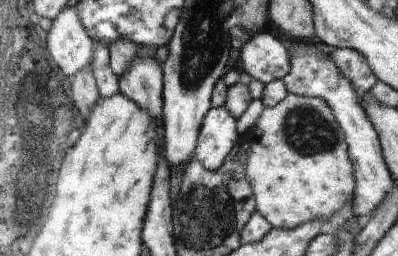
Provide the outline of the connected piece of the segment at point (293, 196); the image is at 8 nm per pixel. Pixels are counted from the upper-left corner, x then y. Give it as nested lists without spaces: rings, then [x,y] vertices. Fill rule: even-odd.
[[[288,93],[276,106],[264,108],[256,124],[246,134],[246,139],[250,142],[251,146],[248,150],[247,162],[247,178],[251,182],[252,189],[255,192],[255,208],[259,213],[268,221],[271,227],[285,228],[290,230],[299,227],[301,224],[306,224],[311,220],[325,220],[329,221],[335,212],[339,211],[352,196],[354,192],[354,176],[352,176],[352,164],[350,164],[350,153],[347,148],[347,140],[343,134],[343,130],[336,120],[334,110],[326,100],[316,97],[307,97]]]

